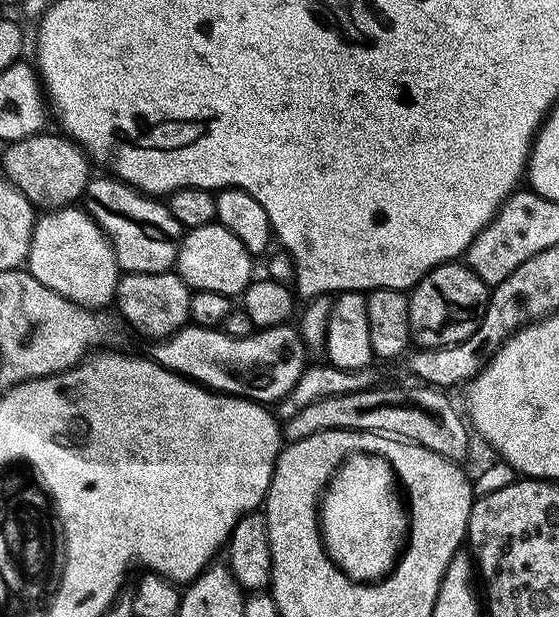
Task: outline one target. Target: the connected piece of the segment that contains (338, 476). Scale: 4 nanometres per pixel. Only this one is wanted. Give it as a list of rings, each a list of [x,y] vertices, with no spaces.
[[[348,455],[320,496],[319,526],[327,555],[350,579],[378,582],[388,575],[406,546],[410,527],[399,481],[389,463],[380,455]]]

